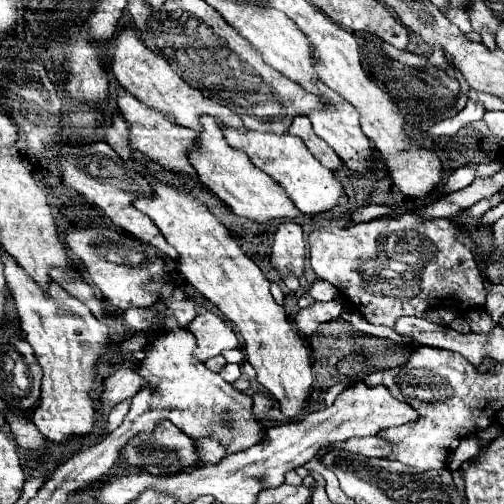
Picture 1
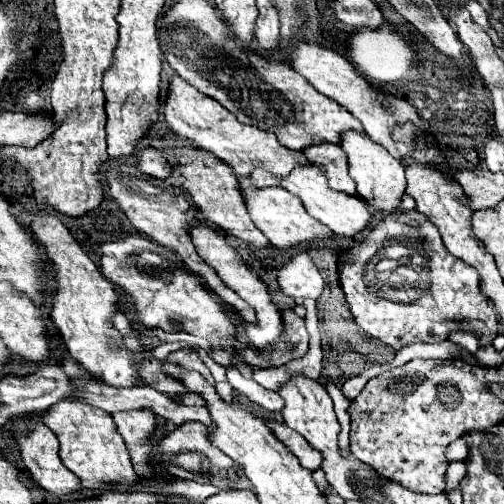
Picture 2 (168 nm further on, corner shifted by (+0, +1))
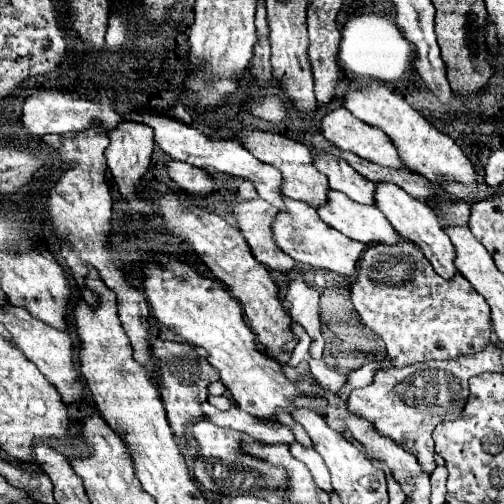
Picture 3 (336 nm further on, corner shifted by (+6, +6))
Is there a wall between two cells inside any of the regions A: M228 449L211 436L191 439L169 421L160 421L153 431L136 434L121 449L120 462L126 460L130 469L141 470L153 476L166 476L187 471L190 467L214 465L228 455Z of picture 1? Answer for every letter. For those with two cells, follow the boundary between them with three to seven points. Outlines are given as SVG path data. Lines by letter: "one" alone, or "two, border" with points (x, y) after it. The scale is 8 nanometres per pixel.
A: two, border (193, 439), (196, 462), (190, 466)

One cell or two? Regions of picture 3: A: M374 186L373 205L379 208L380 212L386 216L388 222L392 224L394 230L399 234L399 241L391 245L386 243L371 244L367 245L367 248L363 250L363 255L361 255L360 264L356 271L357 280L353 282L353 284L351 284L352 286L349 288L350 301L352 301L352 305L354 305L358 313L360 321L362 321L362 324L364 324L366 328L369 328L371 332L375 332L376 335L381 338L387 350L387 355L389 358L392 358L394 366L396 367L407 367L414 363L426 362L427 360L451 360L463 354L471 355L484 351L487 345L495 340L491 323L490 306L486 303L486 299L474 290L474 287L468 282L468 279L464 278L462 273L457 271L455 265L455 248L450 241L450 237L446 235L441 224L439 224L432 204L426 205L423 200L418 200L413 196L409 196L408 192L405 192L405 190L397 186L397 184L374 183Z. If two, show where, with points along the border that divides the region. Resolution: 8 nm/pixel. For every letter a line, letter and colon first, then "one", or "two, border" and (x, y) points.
A: two, border (399, 236), (402, 235), (413, 242), (431, 266), (443, 277), (450, 278), (456, 270)

